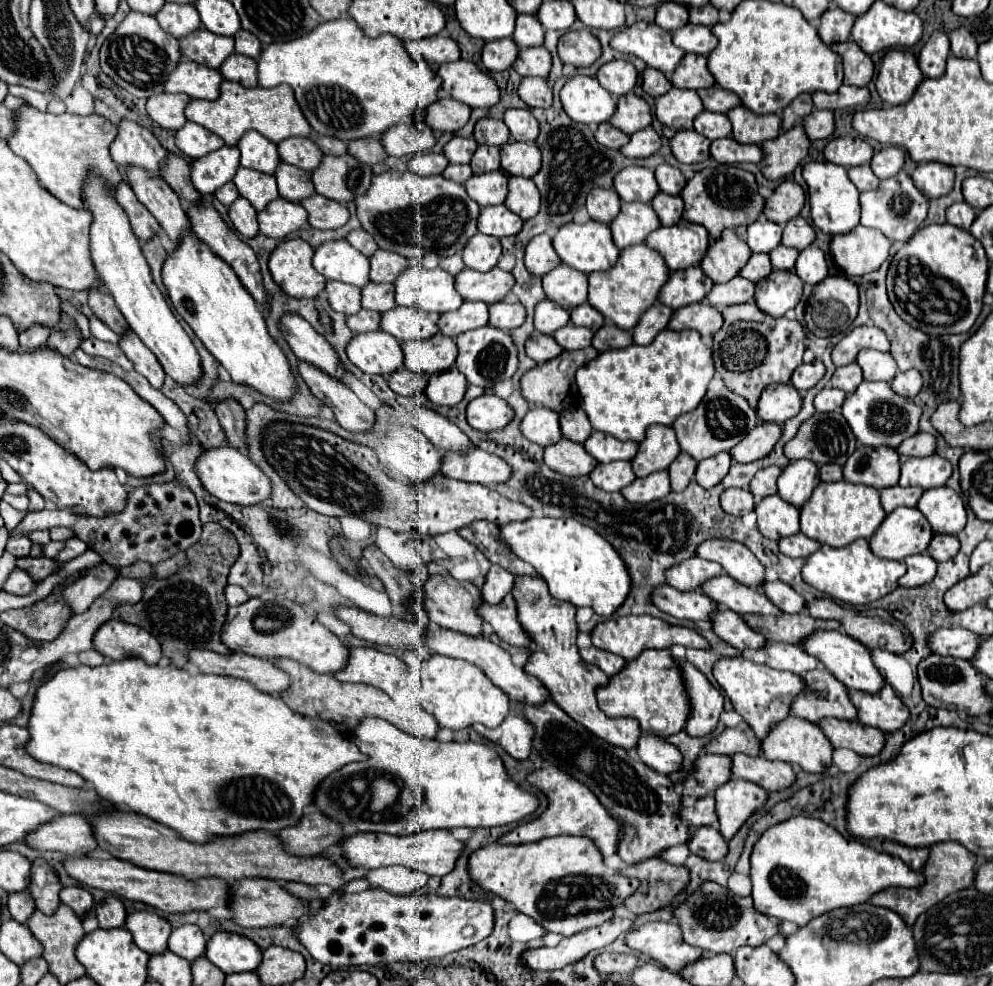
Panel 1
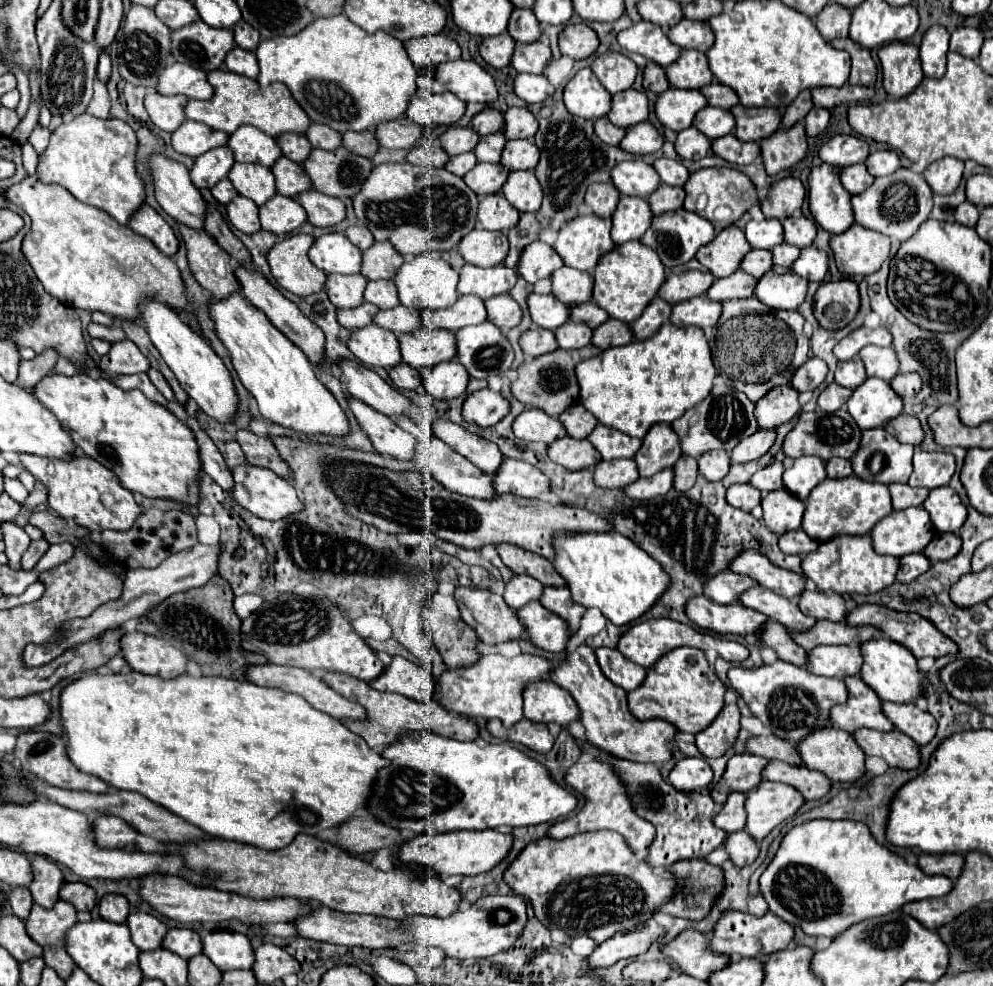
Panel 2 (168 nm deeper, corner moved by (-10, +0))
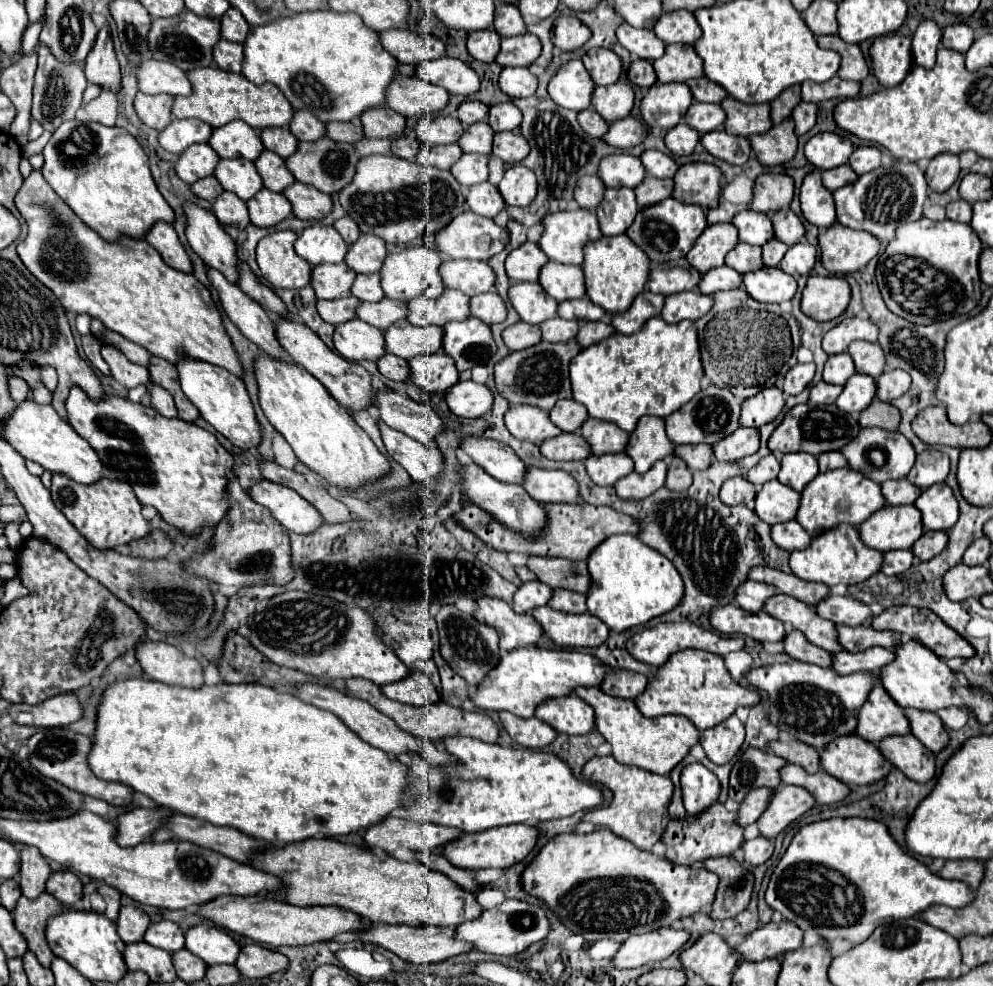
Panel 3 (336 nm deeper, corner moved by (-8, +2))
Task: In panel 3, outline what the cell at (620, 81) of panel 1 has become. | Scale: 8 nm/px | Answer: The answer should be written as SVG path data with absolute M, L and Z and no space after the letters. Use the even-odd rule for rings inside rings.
M591 48L581 60L583 60L587 72L591 74L593 82L599 86L619 82L621 74L623 74L621 58L609 48Z

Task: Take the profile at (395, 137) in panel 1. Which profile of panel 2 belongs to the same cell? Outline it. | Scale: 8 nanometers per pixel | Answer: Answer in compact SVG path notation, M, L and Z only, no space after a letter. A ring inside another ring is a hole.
M397 118L377 124L375 136L381 146L385 148L403 148L409 150L417 144L417 140L423 136L423 128L417 122L411 122L409 118Z

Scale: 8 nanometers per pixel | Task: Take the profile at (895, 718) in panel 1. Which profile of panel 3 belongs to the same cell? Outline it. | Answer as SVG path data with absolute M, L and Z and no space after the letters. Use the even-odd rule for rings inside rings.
M903 710L905 718L909 718L911 734L919 738L919 742L929 748L931 752L939 752L947 746L947 730L941 718L935 712L921 712L921 710Z

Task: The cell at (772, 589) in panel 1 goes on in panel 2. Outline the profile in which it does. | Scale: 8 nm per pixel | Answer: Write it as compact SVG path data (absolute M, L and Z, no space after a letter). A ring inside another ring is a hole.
M805 590L799 600L801 612L817 618L817 620L831 620L843 622L847 618L847 608L843 596L825 594L825 592L809 592Z

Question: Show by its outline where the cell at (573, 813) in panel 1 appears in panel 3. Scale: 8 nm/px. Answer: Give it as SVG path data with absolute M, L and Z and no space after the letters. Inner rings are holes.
M613 756L603 758L591 758L583 770L583 778L593 784L603 784L613 792L613 800L609 806L603 806L599 810L591 810L583 816L583 822L591 822L595 826L607 826L613 834L633 842L641 850L651 850L651 846L661 838L663 826L665 826L665 812L667 804L673 792L673 784L665 776L651 774L649 770L627 766L617 762Z

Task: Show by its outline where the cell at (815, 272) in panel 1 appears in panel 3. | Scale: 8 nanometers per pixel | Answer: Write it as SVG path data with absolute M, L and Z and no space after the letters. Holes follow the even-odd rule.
M801 240L799 244L791 246L785 254L785 258L781 260L781 270L785 270L787 274L799 278L799 276L807 276L817 260L817 250L815 246L811 246L807 240Z

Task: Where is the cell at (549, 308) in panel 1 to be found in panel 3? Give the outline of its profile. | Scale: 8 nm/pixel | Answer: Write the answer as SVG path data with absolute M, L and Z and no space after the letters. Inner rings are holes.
M521 282L509 288L509 300L523 322L539 324L557 316L557 302L537 282Z

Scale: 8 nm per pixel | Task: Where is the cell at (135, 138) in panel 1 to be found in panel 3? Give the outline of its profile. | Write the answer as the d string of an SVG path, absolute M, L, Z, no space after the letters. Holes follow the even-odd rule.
M183 202L183 212L187 218L185 236L191 248L207 266L217 268L229 282L237 284L237 246L231 236L209 210L193 202Z

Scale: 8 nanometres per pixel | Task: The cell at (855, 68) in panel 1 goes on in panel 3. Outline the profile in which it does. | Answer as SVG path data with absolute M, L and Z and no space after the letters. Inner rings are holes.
M819 36L817 42L821 48L833 48L835 52L841 54L843 60L841 60L841 68L837 72L839 78L855 80L855 82L863 82L867 78L869 66L867 66L867 60L859 46L847 44L839 36Z

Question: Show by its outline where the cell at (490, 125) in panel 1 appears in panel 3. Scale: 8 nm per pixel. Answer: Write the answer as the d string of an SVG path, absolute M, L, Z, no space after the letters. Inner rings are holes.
M477 100L463 102L459 108L459 120L463 122L463 126L471 126L475 122L487 120L487 114L489 114L489 106L485 106L483 102L477 102Z

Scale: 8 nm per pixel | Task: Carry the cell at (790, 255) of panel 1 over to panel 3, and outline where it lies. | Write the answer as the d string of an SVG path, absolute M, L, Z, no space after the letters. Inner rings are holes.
M777 238L769 240L765 246L763 246L763 262L765 266L779 266L779 262L783 260L785 252L787 252L787 244L779 242Z

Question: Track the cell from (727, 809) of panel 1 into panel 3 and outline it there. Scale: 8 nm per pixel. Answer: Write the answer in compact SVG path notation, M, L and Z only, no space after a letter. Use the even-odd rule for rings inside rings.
M785 784L775 788L767 802L767 810L757 820L761 836L773 840L785 826L789 826L809 808L813 808L813 804L813 796L801 786Z

